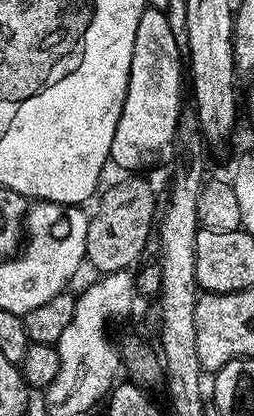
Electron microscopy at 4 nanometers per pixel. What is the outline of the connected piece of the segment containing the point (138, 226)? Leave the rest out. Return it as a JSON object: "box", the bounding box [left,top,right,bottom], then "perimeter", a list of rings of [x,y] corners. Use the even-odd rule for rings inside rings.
{"box":[86,176,157,275],"perimeter":[[[123,176],[120,182],[115,182],[107,191],[102,191],[98,199],[99,207],[95,215],[90,215],[87,223],[87,257],[86,261],[93,269],[99,270],[100,275],[116,274],[118,270],[131,270],[134,262],[143,254],[147,241],[152,241],[153,227],[157,222],[157,206],[155,210],[155,190],[146,182],[143,176]]]}

